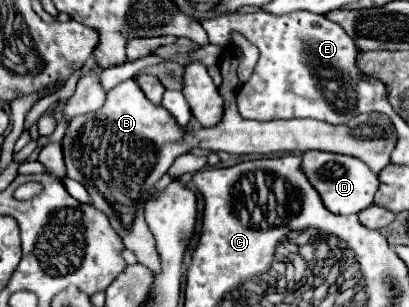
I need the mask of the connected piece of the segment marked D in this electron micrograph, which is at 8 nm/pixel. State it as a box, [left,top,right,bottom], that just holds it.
[304,151,380,215]

